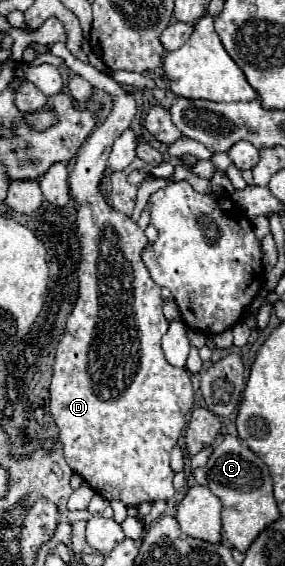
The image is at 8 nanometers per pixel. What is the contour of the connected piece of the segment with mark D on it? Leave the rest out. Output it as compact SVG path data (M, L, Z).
M56 42L50 52L64 58L66 66L74 74L86 78L92 86L98 86L100 90L112 96L112 112L102 124L94 128L94 132L82 144L76 156L76 166L70 174L70 186L78 206L78 232L82 242L82 262L78 270L80 294L66 322L64 336L56 348L56 362L50 384L50 414L56 426L60 428L58 438L64 446L64 458L68 466L78 476L82 476L100 496L104 496L106 500L120 500L124 506L170 500L176 492L172 486L174 472L170 470L170 450L174 448L186 424L186 414L192 408L194 390L186 368L170 366L160 348L160 338L168 330L168 320L162 314L164 300L160 296L160 286L152 282L146 266L140 260L140 252L148 244L144 230L134 224L126 214L120 214L110 208L100 194L102 170L108 166L112 142L134 120L136 100L112 76L96 70L86 62L76 60L66 48L66 44Z

